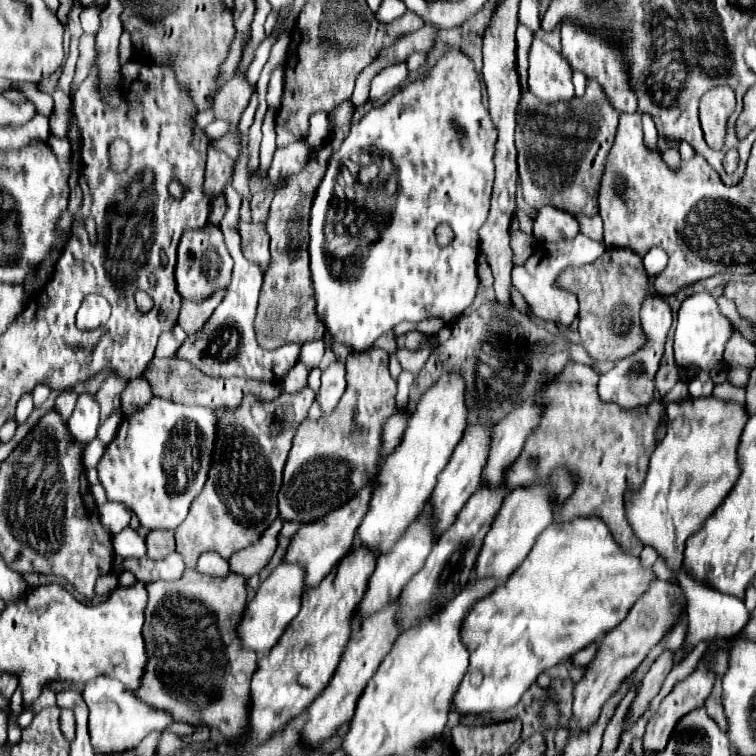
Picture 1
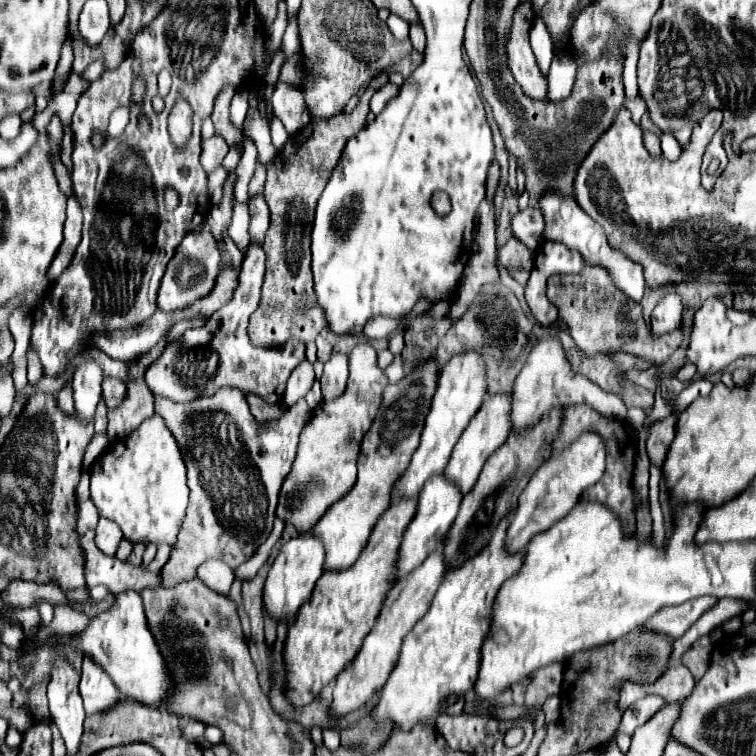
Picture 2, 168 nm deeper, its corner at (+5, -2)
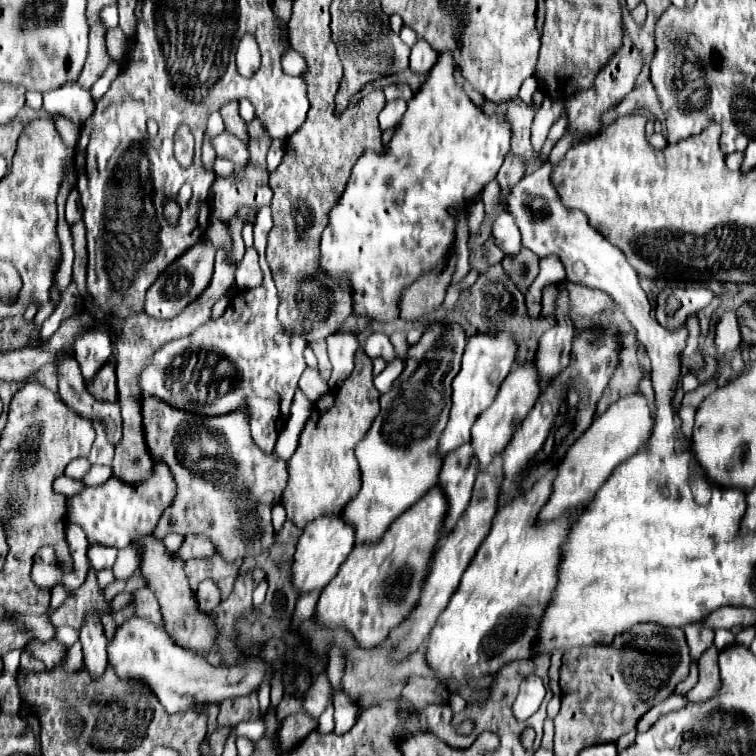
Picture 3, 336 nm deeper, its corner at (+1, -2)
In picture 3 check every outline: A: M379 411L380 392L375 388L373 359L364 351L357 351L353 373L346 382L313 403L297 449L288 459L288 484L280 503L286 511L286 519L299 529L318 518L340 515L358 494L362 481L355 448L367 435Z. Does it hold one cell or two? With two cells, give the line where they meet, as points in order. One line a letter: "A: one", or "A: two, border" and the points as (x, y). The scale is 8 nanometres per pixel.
A: one

